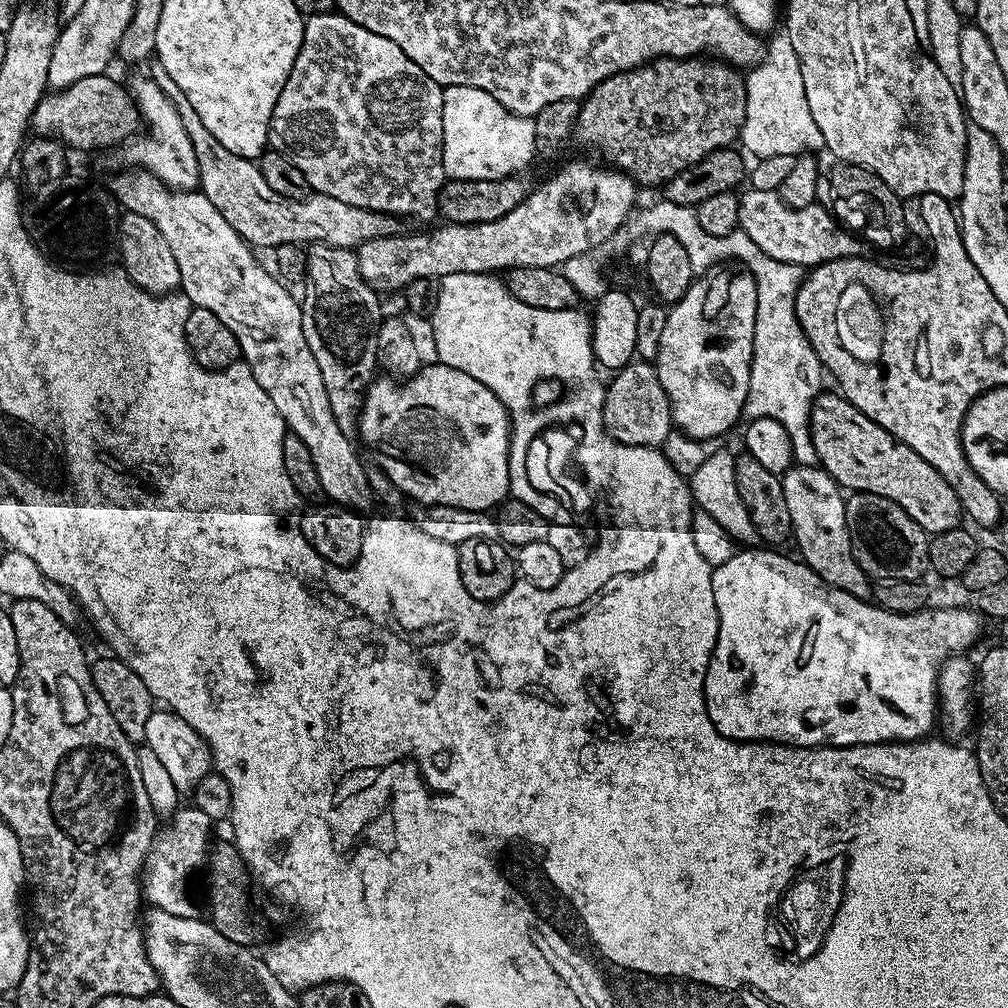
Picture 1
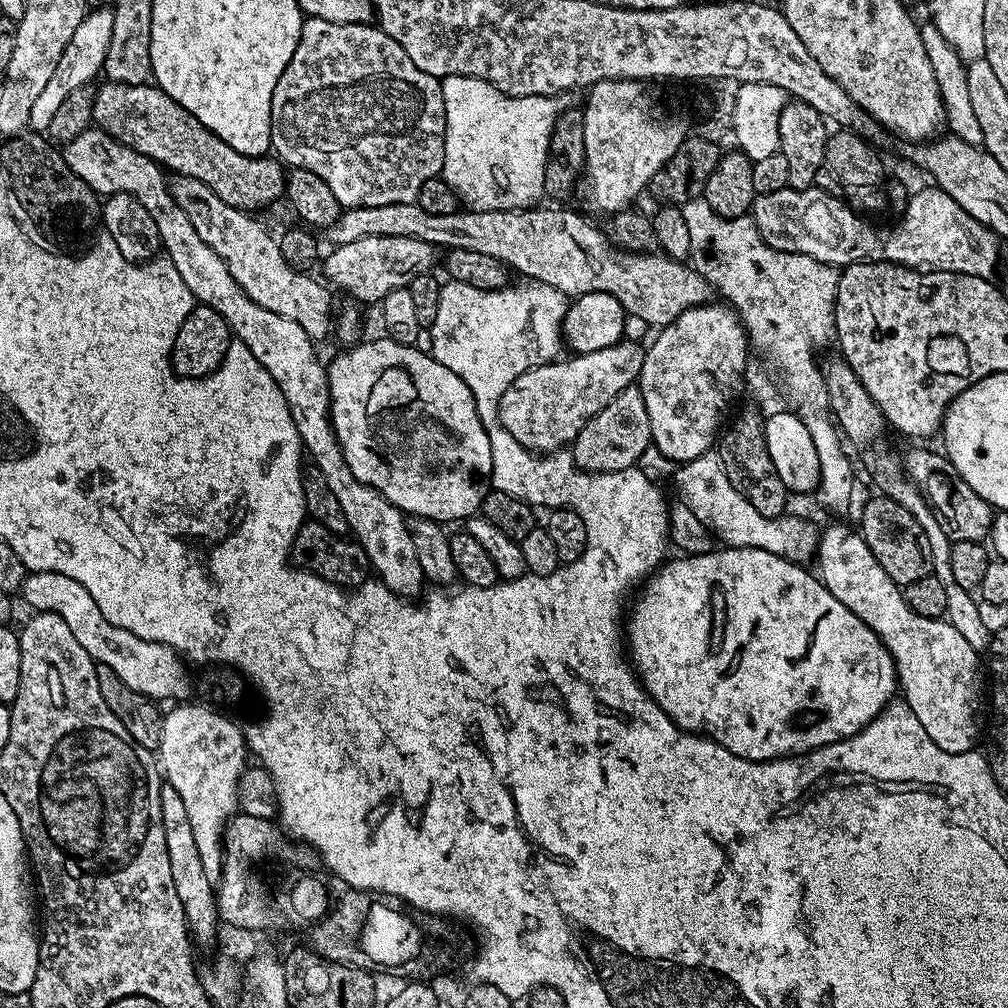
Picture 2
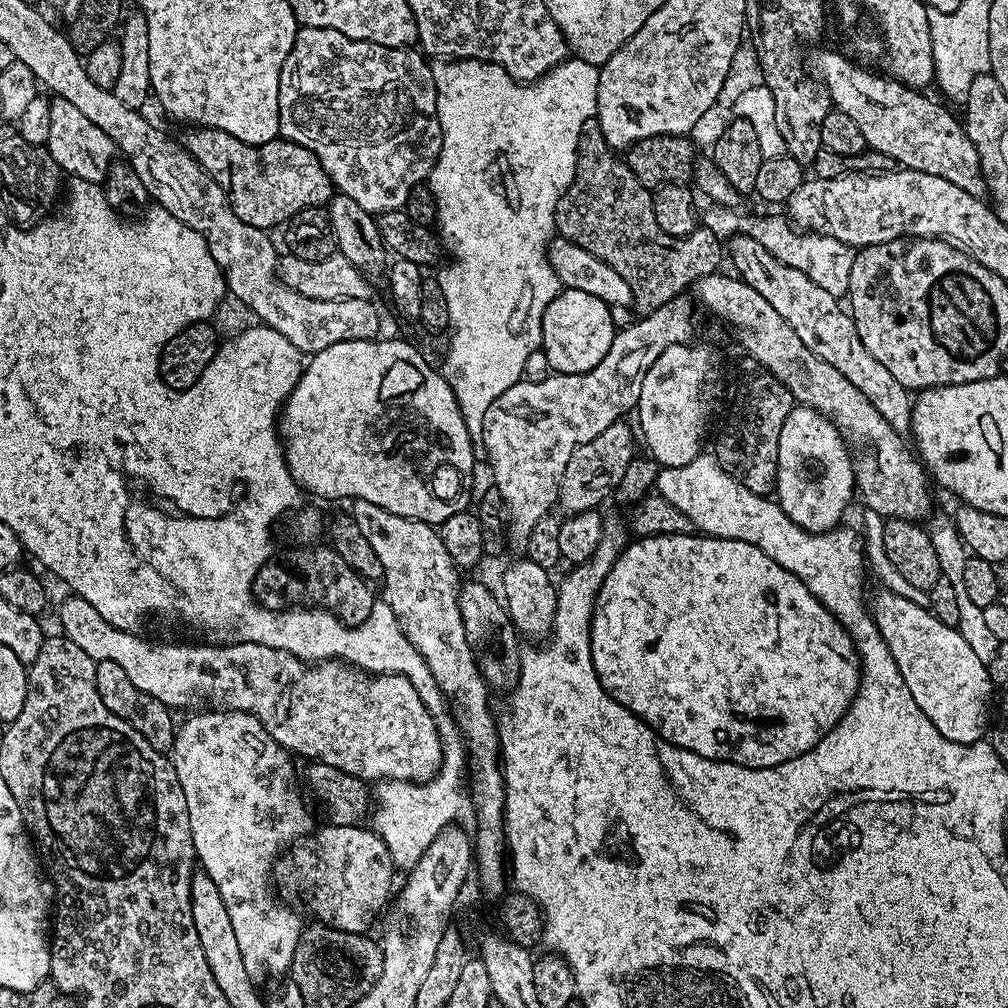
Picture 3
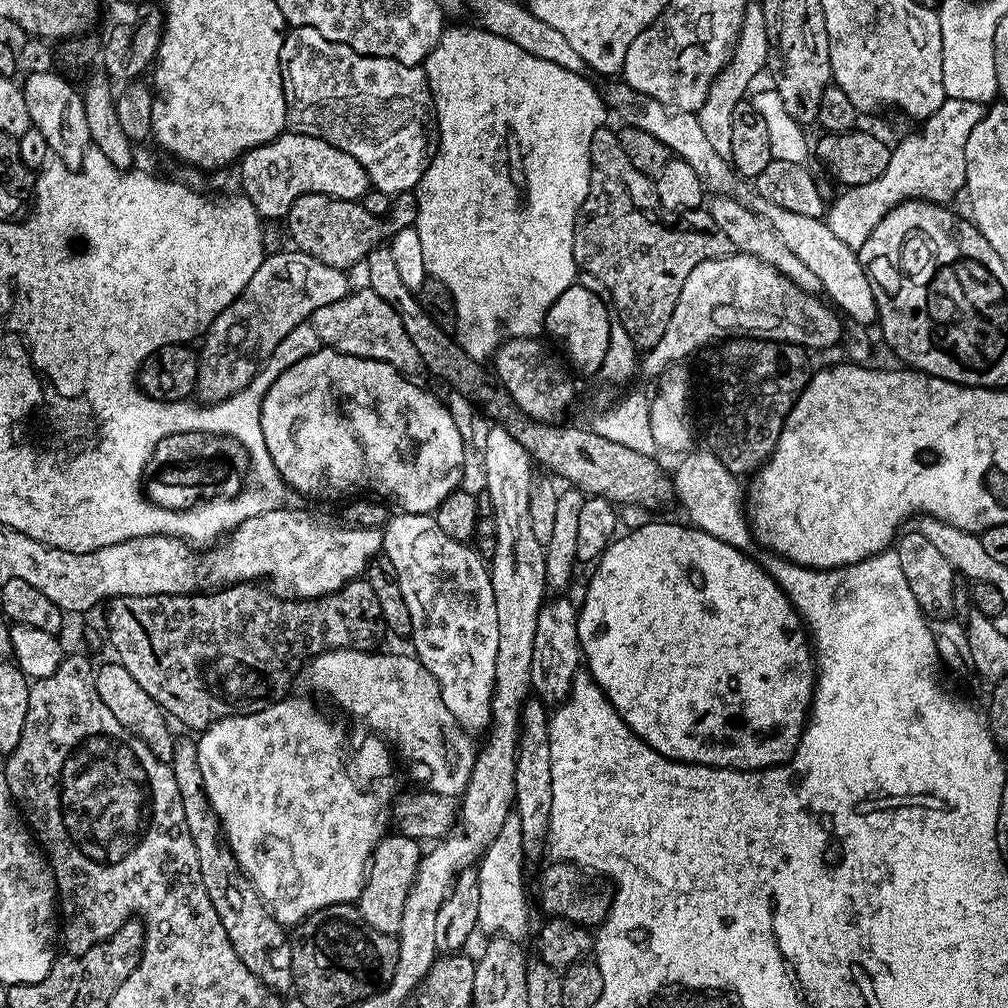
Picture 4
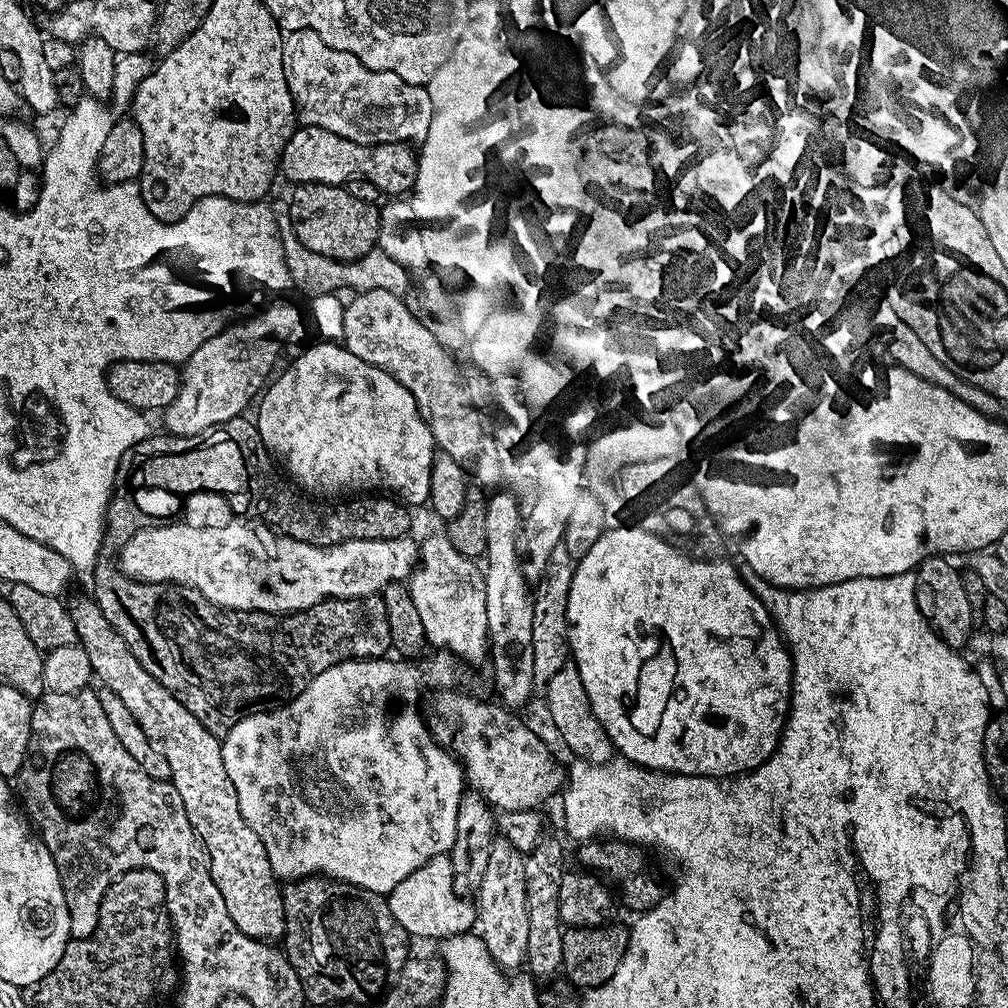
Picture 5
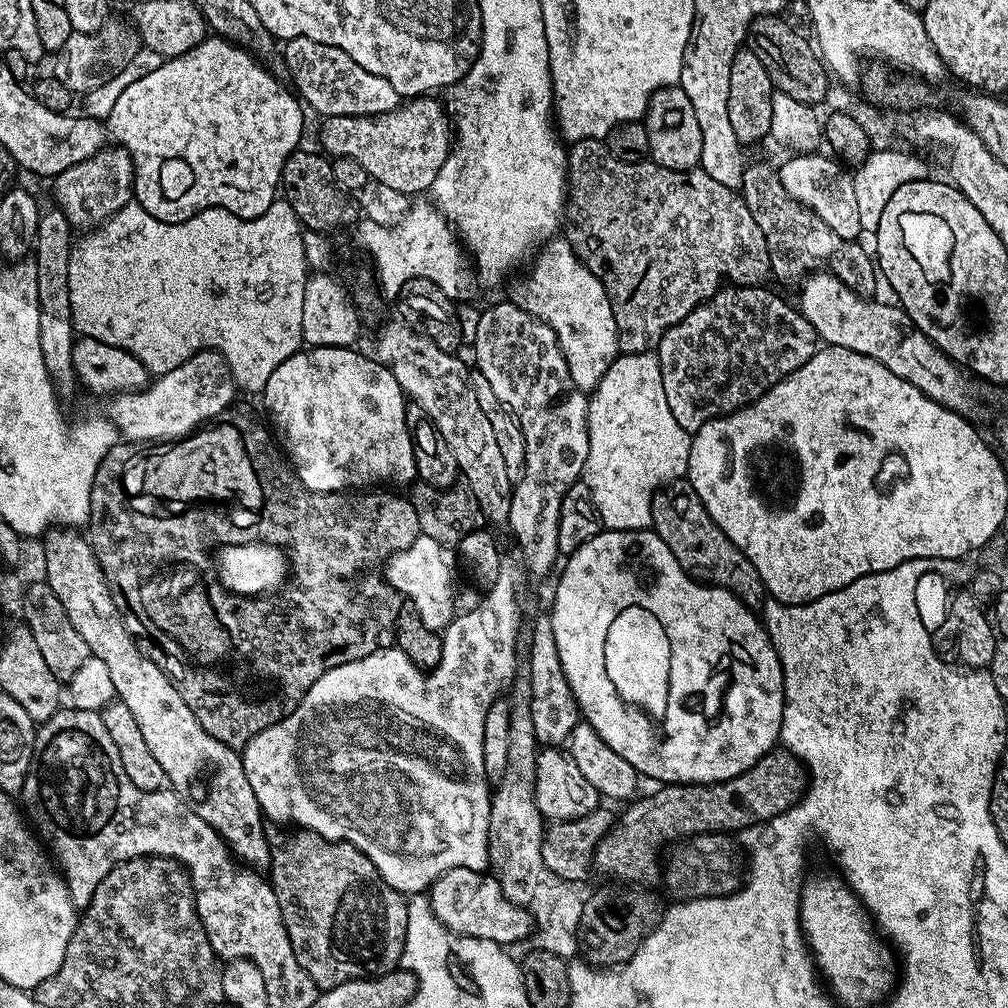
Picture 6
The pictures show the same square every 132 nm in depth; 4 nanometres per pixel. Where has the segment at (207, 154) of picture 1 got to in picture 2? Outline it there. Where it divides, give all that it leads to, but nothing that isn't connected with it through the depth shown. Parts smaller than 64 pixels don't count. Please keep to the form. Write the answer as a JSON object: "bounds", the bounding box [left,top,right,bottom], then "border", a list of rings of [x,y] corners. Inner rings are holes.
{"bounds":[326,202,713,326],"border":[[[415,202],[349,208],[341,211],[337,221],[326,229],[326,235],[336,246],[346,242],[358,242],[358,238],[381,236],[382,238],[418,238],[418,242],[426,242],[436,250],[461,248],[474,250],[475,253],[490,254],[491,257],[500,259],[513,273],[521,272],[524,275],[521,277],[529,281],[554,286],[562,290],[569,298],[594,294],[595,291],[612,294],[624,307],[629,317],[637,316],[642,323],[656,324],[655,326],[674,322],[674,318],[678,318],[687,308],[697,308],[699,304],[707,304],[713,299],[713,284],[706,278],[702,278],[702,274],[698,274],[695,268],[685,266],[679,260],[670,260],[663,254],[648,256],[652,254],[617,250],[605,233],[603,236],[586,217],[579,216],[574,209],[540,207],[486,210],[485,212],[458,210],[454,214],[430,214],[427,210],[422,210],[422,206]]]}

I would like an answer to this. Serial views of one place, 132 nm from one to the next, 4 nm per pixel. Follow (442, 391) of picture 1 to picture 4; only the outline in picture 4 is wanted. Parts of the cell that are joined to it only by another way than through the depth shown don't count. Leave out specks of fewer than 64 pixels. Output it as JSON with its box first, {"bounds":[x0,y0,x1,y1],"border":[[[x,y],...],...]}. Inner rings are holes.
{"bounds":[260,350,464,516],"border":[[[321,350],[310,354],[306,358],[294,362],[294,366],[290,366],[282,374],[278,374],[275,382],[268,385],[268,393],[264,395],[264,401],[260,407],[260,425],[262,426],[262,438],[266,438],[266,450],[270,450],[270,458],[274,458],[274,466],[278,470],[280,477],[284,479],[285,485],[287,485],[291,491],[293,488],[294,491],[301,492],[304,496],[317,496],[320,500],[332,500],[335,496],[346,495],[347,492],[377,492],[380,496],[392,496],[392,500],[397,504],[397,509],[399,509],[400,512],[413,512],[414,514],[422,514],[423,516],[435,513],[438,505],[441,504],[451,492],[455,492],[461,487],[460,479],[464,476],[464,436],[460,433],[460,428],[456,425],[456,420],[452,417],[451,410],[448,409],[438,397],[427,392],[424,388],[419,388],[419,386],[415,384],[416,382],[415,379],[405,376],[404,373],[400,372],[394,366],[390,366],[381,360],[367,360],[361,356],[350,356],[347,352],[338,352],[335,350]]]}

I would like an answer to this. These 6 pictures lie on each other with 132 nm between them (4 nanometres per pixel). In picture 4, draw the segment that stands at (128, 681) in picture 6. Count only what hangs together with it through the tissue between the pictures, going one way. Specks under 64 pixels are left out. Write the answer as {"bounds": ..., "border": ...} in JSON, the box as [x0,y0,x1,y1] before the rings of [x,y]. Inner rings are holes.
{"bounds":[174,743,293,996],"border":[[[177,743],[174,757],[174,771],[176,781],[180,787],[180,794],[184,798],[184,821],[188,832],[196,844],[196,853],[200,860],[201,880],[208,893],[210,902],[246,970],[250,970],[263,982],[265,988],[271,989],[277,995],[286,996],[293,991],[292,954],[291,951],[276,952],[285,947],[285,925],[279,924],[272,913],[264,907],[264,900],[252,887],[247,876],[243,875],[236,863],[232,852],[223,843],[216,844],[222,836],[218,821],[211,808],[208,807],[208,798],[204,795],[201,785],[194,782],[198,776],[196,766],[195,743]]]}

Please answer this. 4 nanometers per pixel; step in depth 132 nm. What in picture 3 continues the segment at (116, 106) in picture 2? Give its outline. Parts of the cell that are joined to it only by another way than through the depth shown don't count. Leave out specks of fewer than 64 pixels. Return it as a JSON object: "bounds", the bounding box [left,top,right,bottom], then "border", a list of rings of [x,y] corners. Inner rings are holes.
{"bounds":[182,126,334,230],"border":[[[192,126],[182,136],[184,149],[227,192],[234,214],[242,222],[265,230],[287,225],[303,208],[327,205],[334,195],[334,185],[321,166],[320,159],[306,146],[277,138],[265,144],[247,144],[217,128]]]}

